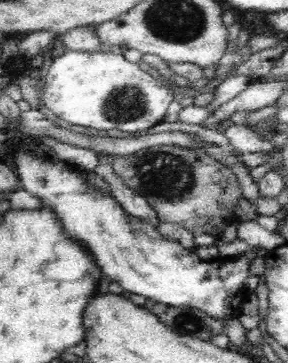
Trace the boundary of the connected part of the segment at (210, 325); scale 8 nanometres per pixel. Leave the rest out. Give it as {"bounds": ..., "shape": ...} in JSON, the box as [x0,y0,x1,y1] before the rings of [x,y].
{"bounds":[158,306,225,341],"shape":[[[169,306],[158,319],[178,334],[196,337],[205,341],[212,340],[212,336],[224,333],[225,326],[213,320],[206,313],[194,308]]]}

